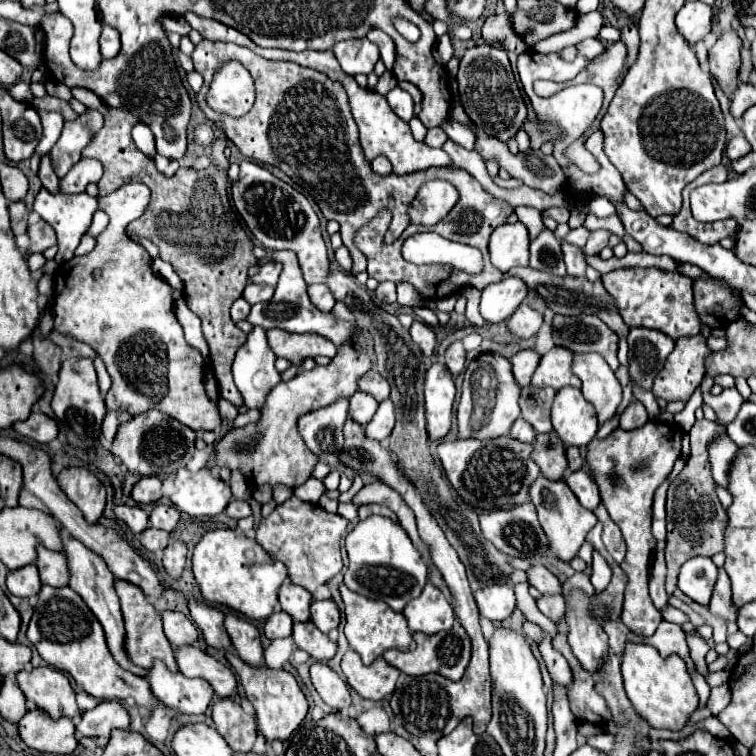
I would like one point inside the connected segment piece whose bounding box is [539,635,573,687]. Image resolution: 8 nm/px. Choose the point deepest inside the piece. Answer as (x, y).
(559, 668)

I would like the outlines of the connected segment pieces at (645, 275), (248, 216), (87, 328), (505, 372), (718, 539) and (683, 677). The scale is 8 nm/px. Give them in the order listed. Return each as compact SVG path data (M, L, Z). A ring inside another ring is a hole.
M617 269L601 277L605 289L615 297L621 317L629 327L657 329L673 341L679 337L693 337L701 331L694 307L693 279L678 272L661 269Z
M243 161L241 173L235 181L231 181L231 199L245 221L245 225L251 229L253 237L271 251L279 249L291 249L299 257L299 265L303 269L303 277L307 283L327 283L325 277L329 277L329 257L327 247L321 237L319 229L319 217L313 211L311 203L295 191L285 181L277 179L273 173L269 173L265 167Z
M131 182L123 185L119 191L113 191L113 193L105 195L105 197L99 197L99 209L109 215L109 225L107 225L107 229L95 239L97 245L95 245L95 249L93 249L91 253L87 253L87 255L83 255L83 257L73 257L73 260L69 263L64 263L58 272L57 276L59 277L55 278L54 284L62 285L64 288L62 291L55 294L53 306L55 327L53 327L53 329L59 331L59 333L67 333L69 337L79 339L79 341L83 341L83 343L89 343L89 345L103 357L105 367L107 367L107 371L109 371L109 375L111 375L111 381L113 381L113 385L111 385L111 389L109 389L109 393L107 393L107 397L105 397L107 409L113 409L113 411L129 411L131 415L139 415L139 413L145 413L147 409L157 407L159 411L171 415L173 419L181 421L183 425L191 427L193 431L219 431L219 427L221 427L219 409L217 409L217 403L213 403L213 401L209 399L209 395L207 395L207 391L205 391L205 383L203 383L205 359L203 359L203 355L201 355L197 349L193 349L193 347L183 339L183 329L181 329L181 325L179 325L179 321L177 321L177 317L175 317L173 289L167 285L165 279L155 277L155 273L153 273L153 269L151 269L151 261L153 261L153 259L151 259L149 253L141 247L141 243L137 243L137 241L125 237L126 226L144 213L147 203L150 201L150 195L150 189L146 185ZM95 269L103 269L103 273L101 273L99 279L93 277L93 271L95 271Z
M525 349L509 359L497 353L479 355L475 361L469 363L465 377L461 399L457 407L457 437L459 439L495 439L507 435L513 421L519 417L519 387L527 387L531 381L533 371L539 365L539 355L531 349ZM513 365L513 373L511 373ZM517 381L517 383L515 383Z
M707 419L695 421L689 431L691 455L683 471L667 491L667 595L673 595L673 591L677 589L677 575L687 559L697 555L715 555L723 551L723 529L727 525L727 513L715 495L715 481L711 477L707 461L707 443L719 433L723 433L723 427L719 427L717 423Z
M627 643L621 671L623 671L625 691L635 707L635 711L645 721L649 721L651 727L681 731L687 725L691 713L699 705L699 697L697 697L697 691L693 687L693 681L691 681L687 669L685 669L685 661L681 657L671 655L671 657L663 659L657 653L657 649L653 649L651 645Z

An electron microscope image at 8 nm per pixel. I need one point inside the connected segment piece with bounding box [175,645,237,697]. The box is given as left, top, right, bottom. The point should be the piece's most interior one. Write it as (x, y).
(193, 662)

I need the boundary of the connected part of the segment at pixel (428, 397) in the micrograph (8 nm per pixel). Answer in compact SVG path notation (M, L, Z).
M433 363L425 373L425 419L429 439L441 439L451 429L455 383L445 365Z

